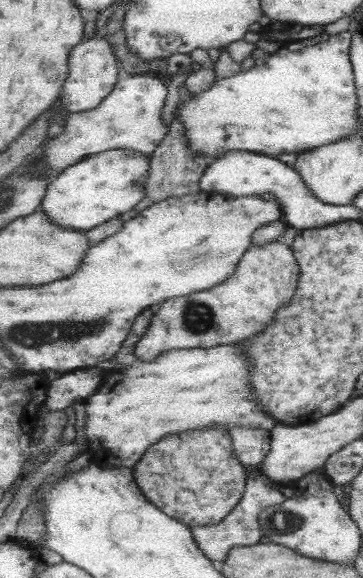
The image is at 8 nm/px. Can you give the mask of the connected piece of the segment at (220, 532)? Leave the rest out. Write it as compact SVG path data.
M258 466L248 467L248 469L246 469L246 479L245 484L243 485L242 497L239 499L239 502L230 510L230 513L227 513L226 517L224 517L224 519L220 520L218 523L190 527L195 544L199 546L203 554L212 562L224 561L224 558L231 547L250 546L261 541L261 531L257 522L258 514L263 511L265 507L278 505L281 501L284 501L290 496L292 496L292 491L289 487L287 487L287 485L280 482L271 483L264 477L263 473L260 473Z

